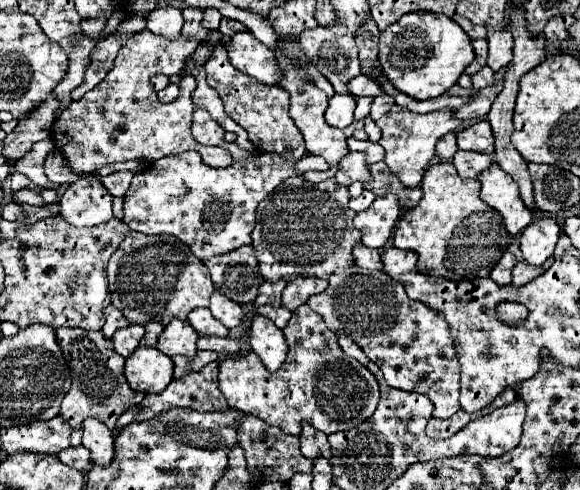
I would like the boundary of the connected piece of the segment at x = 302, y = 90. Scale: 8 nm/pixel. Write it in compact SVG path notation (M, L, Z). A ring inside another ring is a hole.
M285 39L281 45L281 51L277 53L277 63L283 67L283 73L285 73L285 81L281 81L281 87L291 95L289 115L305 137L307 153L323 157L329 163L329 167L333 167L341 161L341 157L345 157L349 153L347 139L345 139L345 133L341 129L333 129L331 125L325 123L323 113L327 109L327 95L321 89L317 89L313 83L309 83L309 77L299 69L301 61L305 61L305 53L301 53L301 47L291 43L289 39Z

